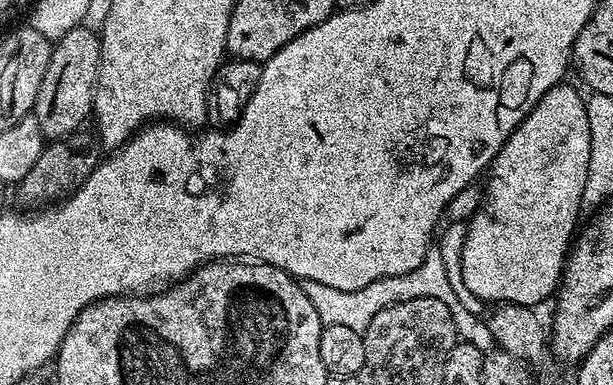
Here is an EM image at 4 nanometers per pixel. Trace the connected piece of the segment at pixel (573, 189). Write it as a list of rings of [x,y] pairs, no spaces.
[[[569,83],[559,84],[551,91],[547,91],[547,95],[543,95],[543,99],[539,99],[539,103],[535,103],[535,107],[529,112],[527,119],[523,119],[523,123],[519,123],[519,127],[507,139],[507,143],[503,143],[503,147],[495,155],[492,165],[489,166],[487,170],[489,182],[484,182],[483,185],[484,201],[477,209],[477,213],[467,222],[463,255],[461,256],[463,283],[467,287],[467,291],[471,291],[471,295],[478,297],[482,303],[495,301],[493,303],[537,307],[540,301],[545,301],[548,297],[550,300],[556,294],[561,273],[565,269],[565,259],[569,255],[569,250],[575,240],[575,234],[579,229],[577,220],[581,217],[581,209],[583,210],[587,175],[591,167],[591,123],[587,119],[585,103],[586,98],[584,96],[581,97],[580,91],[572,89]]]

